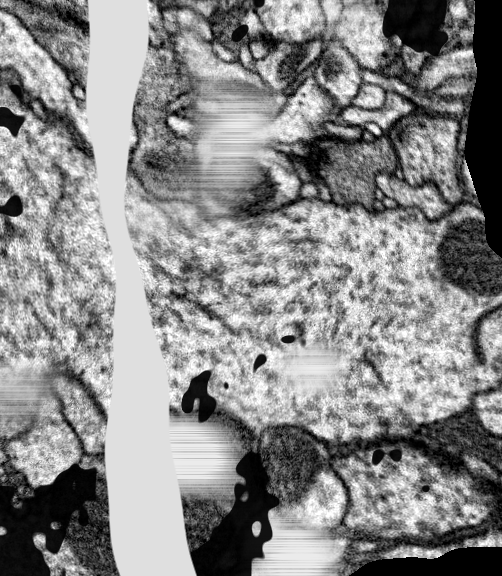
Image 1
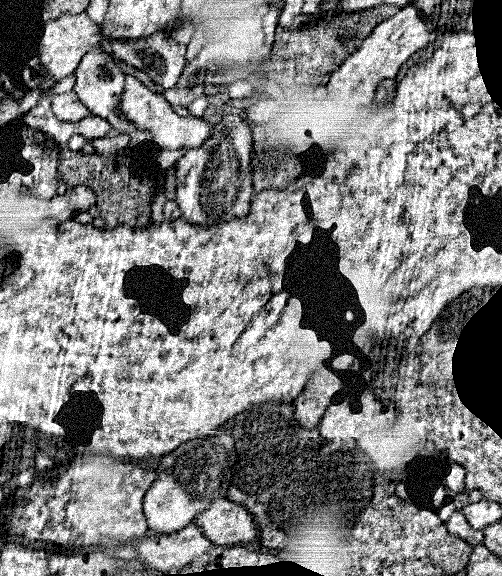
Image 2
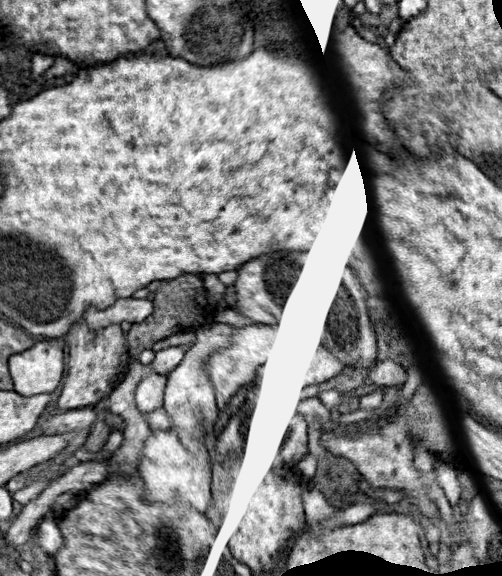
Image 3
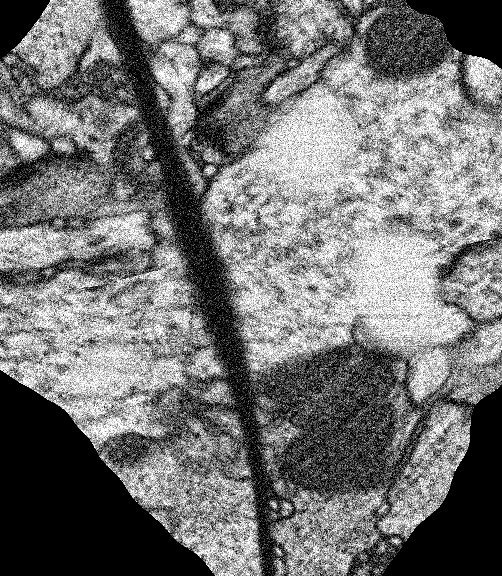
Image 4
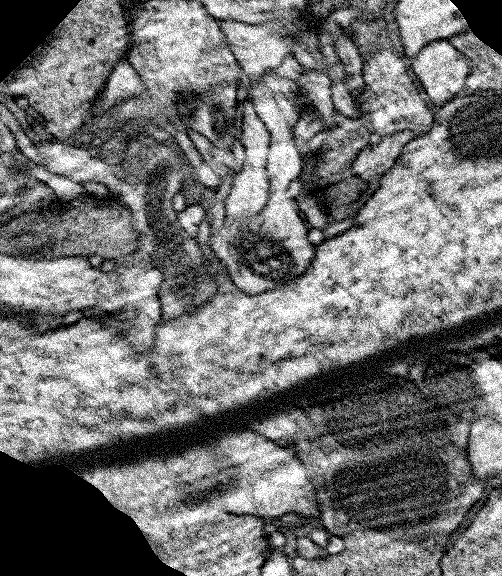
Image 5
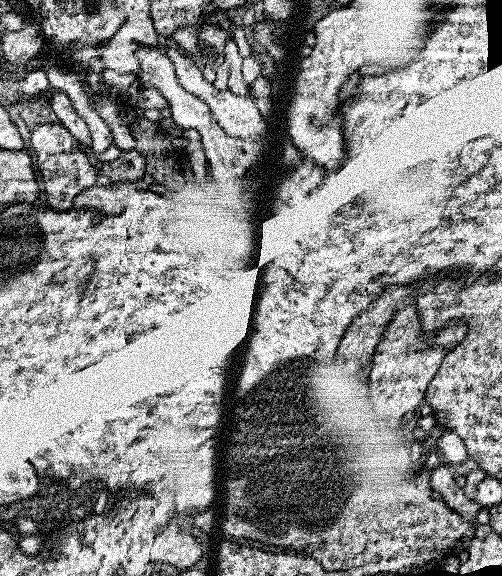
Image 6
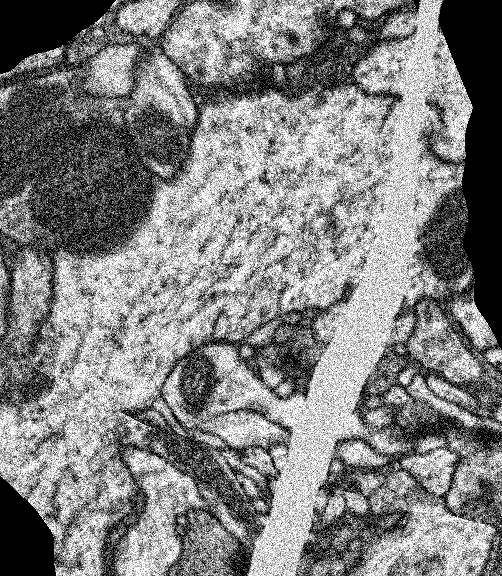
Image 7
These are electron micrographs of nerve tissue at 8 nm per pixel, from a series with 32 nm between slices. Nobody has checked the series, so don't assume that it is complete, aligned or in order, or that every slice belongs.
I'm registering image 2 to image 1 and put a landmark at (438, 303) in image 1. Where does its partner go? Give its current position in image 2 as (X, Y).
(16, 311)

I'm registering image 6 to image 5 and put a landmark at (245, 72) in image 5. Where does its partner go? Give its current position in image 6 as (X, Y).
(153, 30)

